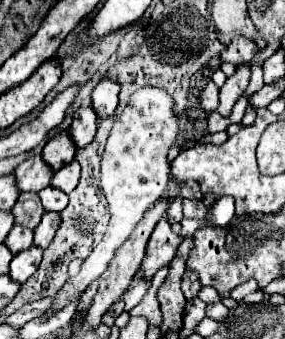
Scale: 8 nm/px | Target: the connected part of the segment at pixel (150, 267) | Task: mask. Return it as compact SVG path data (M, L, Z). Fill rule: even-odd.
M161 219L151 233L151 239L147 243L147 257L143 259L143 277L151 279L161 267L167 267L173 257L177 255L177 247L181 245L183 237L175 235L171 231L171 225L167 219Z

